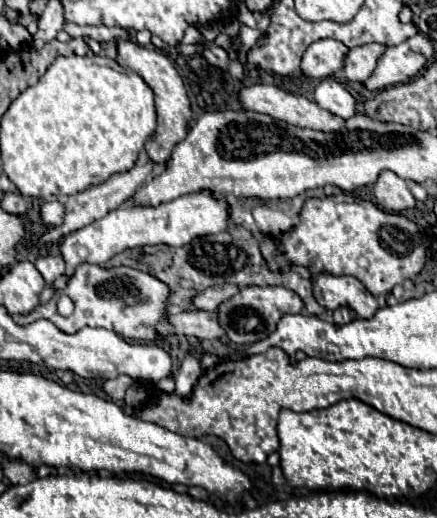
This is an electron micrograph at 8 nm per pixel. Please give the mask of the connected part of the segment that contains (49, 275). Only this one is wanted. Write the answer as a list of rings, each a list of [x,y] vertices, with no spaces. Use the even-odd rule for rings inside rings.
[[[46,255],[46,257],[38,257],[36,261],[36,269],[42,273],[44,281],[48,285],[52,285],[62,273],[64,273],[64,261],[60,255]]]

